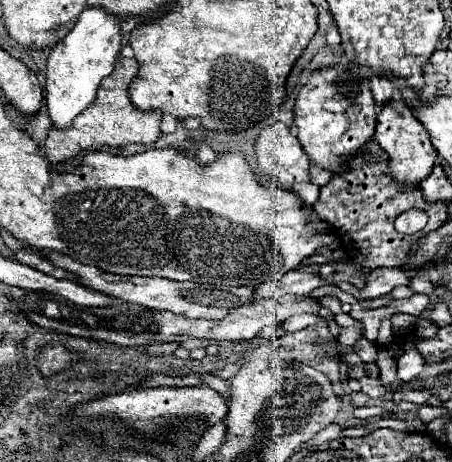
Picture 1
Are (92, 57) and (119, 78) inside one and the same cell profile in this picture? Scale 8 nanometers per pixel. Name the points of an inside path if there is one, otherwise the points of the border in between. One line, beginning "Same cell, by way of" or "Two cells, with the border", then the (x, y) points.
Two cells, with the border (55, 129), (68, 130), (72, 127), (74, 119), (96, 100), (96, 93), (101, 82), (112, 73), (114, 65), (121, 55)

